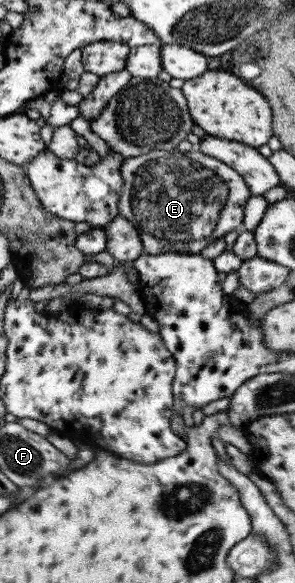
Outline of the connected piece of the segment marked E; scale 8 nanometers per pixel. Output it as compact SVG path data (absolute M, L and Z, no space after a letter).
M177 149L169 151L151 151L133 158L126 158L123 159L121 165L119 165L119 174L121 174L121 180L123 180L123 186L121 187L119 198L117 199L118 214L125 217L135 227L140 237L143 255L157 255L162 253L189 255L198 250L203 251L207 244L222 238L227 232L241 229L241 224L243 222L243 205L245 205L245 201L247 201L251 195L247 185L245 185L241 175L237 174L230 166L215 160L215 158L207 156L207 154L201 154L201 152L196 149L188 152L179 152Z

